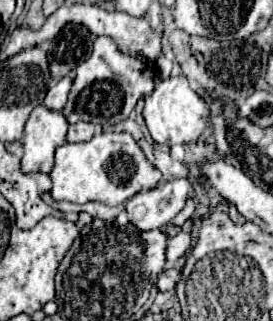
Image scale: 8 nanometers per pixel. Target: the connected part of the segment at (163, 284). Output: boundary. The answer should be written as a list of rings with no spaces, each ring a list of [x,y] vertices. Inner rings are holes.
[[[165,269],[159,279],[157,279],[157,287],[159,291],[169,291],[169,289],[175,289],[175,283],[179,279],[179,271],[177,269]]]

